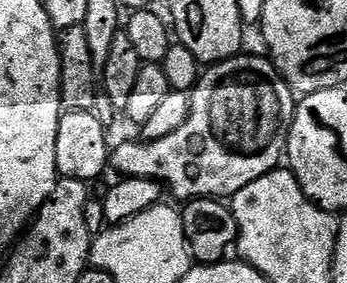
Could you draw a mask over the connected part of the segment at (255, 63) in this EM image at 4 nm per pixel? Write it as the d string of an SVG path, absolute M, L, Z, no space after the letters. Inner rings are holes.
M237 55L218 61L215 65L209 65L200 74L200 81L192 90L190 96L190 115L186 119L186 123L182 123L182 127L178 127L178 131L174 131L174 135L166 135L166 139L158 139L157 141L145 141L137 139L137 141L124 141L120 146L113 148L110 153L110 165L114 170L117 169L121 178L141 177L142 179L158 181L163 188L173 193L180 200L180 203L187 203L196 198L215 198L230 199L238 191L242 191L242 187L246 187L250 183L254 183L254 179L262 179L262 175L272 172L281 164L282 158L285 156L288 148L288 132L292 126L292 120L296 114L297 98L294 96L294 90L291 85L285 81L280 72L276 70L276 66L272 64L267 56L261 57L244 57L245 55Z

